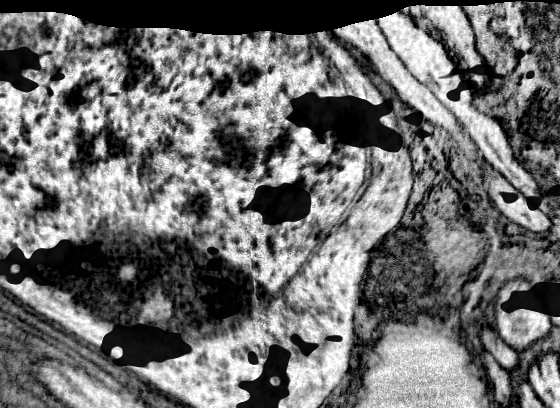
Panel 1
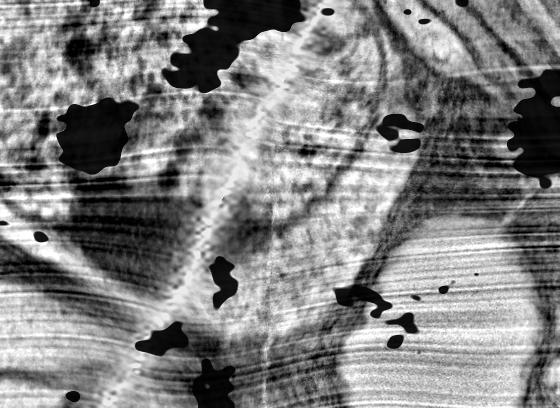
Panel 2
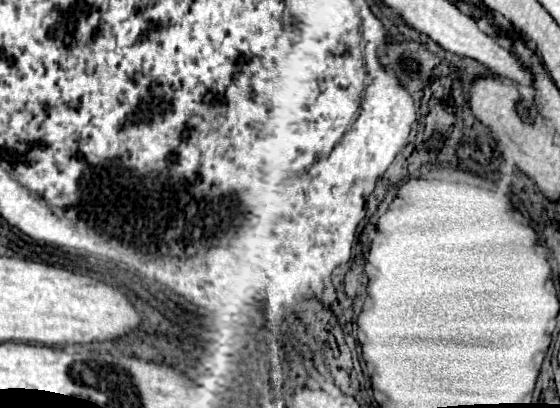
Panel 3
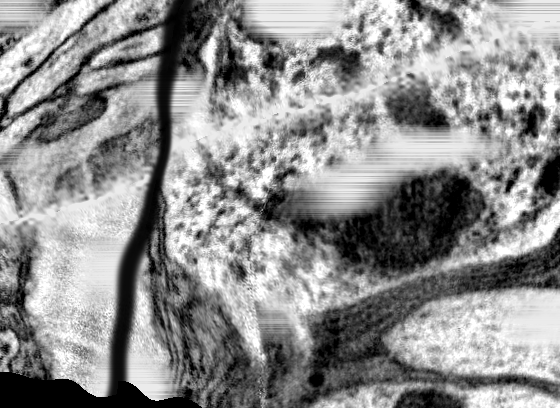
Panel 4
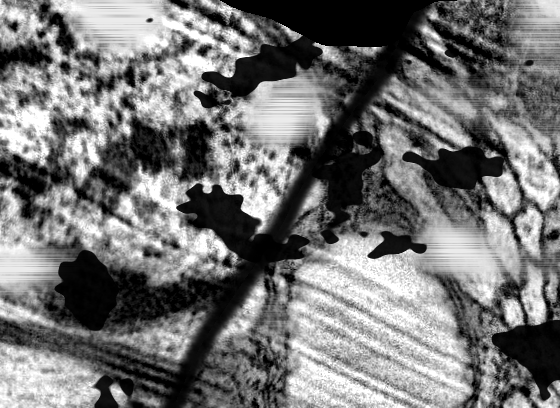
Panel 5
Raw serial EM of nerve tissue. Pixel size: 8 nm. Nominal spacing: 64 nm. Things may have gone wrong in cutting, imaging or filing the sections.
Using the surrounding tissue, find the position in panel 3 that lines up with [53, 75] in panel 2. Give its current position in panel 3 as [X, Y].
[48, 66]

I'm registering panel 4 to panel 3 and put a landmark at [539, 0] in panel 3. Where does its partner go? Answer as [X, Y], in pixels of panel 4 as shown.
[108, 6]

